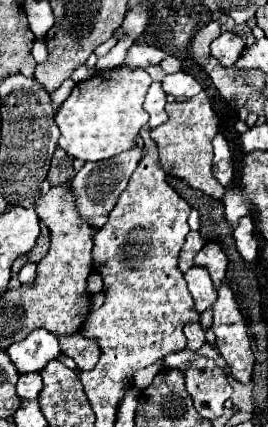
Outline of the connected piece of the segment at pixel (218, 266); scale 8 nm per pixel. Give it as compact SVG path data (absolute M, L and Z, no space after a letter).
M208 242L208 244L196 254L194 266L206 268L206 270L210 272L210 278L212 278L212 282L214 282L214 288L218 288L218 286L224 282L228 260L226 260L226 254L222 252L220 244Z

